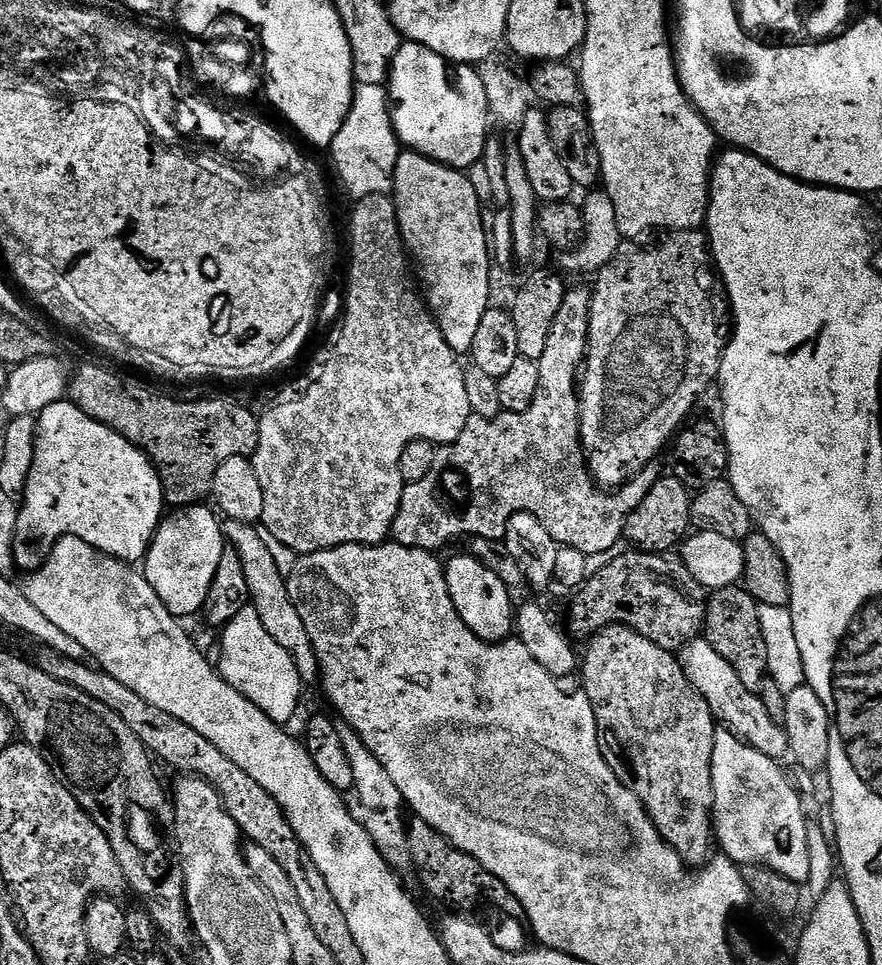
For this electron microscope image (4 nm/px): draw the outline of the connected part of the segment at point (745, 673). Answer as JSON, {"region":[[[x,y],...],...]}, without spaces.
{"region":[[[743,587],[715,589],[708,597],[703,635],[711,646],[734,666],[742,686],[753,690],[766,680],[767,654],[757,614],[758,603]]]}

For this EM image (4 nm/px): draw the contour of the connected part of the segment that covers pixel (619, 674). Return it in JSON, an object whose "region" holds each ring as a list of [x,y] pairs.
{"region":[[[612,624],[608,628],[601,628],[587,644],[588,653],[582,656],[582,692],[592,704],[603,747],[613,757],[616,755],[620,759],[614,764],[616,772],[624,774],[628,768],[632,775],[630,784],[637,798],[644,804],[661,839],[680,855],[681,862],[686,866],[707,865],[704,863],[712,848],[714,852],[712,755],[716,752],[717,728],[710,706],[688,681],[683,664],[673,653],[671,656],[664,649],[667,647],[663,643],[642,636],[623,624]]]}

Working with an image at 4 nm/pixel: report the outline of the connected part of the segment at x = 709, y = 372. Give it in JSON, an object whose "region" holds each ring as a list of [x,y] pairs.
{"region":[[[669,231],[664,237],[665,240],[660,240],[657,244],[652,244],[647,248],[646,245],[642,244],[644,242],[624,242],[621,243],[620,249],[614,254],[614,258],[609,262],[609,264],[600,269],[599,272],[595,273],[594,280],[596,280],[596,285],[591,285],[590,288],[590,303],[588,305],[588,351],[586,353],[586,363],[582,368],[582,383],[578,388],[578,403],[580,405],[580,443],[582,445],[583,455],[586,457],[586,467],[590,473],[591,479],[595,481],[597,485],[607,486],[609,489],[615,490],[622,484],[627,484],[632,477],[637,476],[639,472],[645,471],[649,467],[648,464],[664,447],[668,444],[668,439],[675,434],[680,428],[680,423],[687,418],[692,412],[692,407],[696,404],[696,399],[707,390],[708,387],[713,387],[714,381],[719,377],[720,374],[720,360],[724,357],[724,349],[726,347],[726,336],[720,333],[720,300],[722,304],[722,292],[716,289],[716,284],[718,285],[717,277],[713,272],[713,265],[710,263],[710,249],[708,246],[708,241],[706,239],[705,233],[703,231],[689,231],[689,232],[677,232]]]}

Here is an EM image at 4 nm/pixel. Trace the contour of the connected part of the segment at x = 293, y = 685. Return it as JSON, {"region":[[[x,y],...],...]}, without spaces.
{"region":[[[249,606],[242,609],[229,624],[223,625],[224,637],[218,640],[221,648],[218,672],[234,690],[241,692],[254,706],[260,707],[275,723],[284,726],[300,704],[302,672],[279,639],[264,629],[259,611],[259,607]]]}

